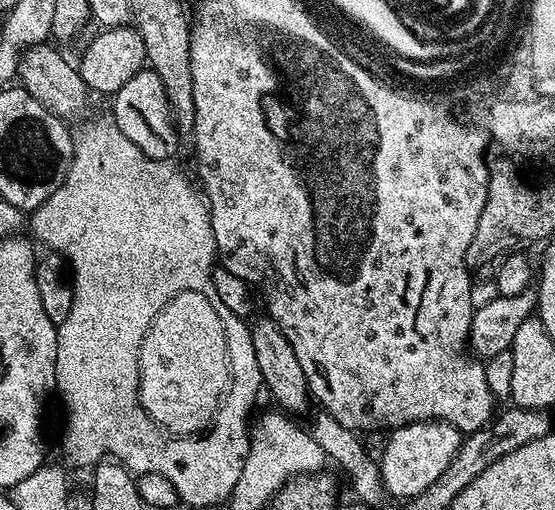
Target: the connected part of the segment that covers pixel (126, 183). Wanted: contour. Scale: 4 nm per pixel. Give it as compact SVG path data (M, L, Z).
M107 123L88 124L80 133L78 131L75 133L72 142L70 170L66 174L62 186L58 186L58 190L54 190L54 194L50 194L50 198L46 198L46 202L42 202L42 206L38 206L30 216L30 228L32 224L33 232L31 235L37 241L40 239L45 244L43 246L45 249L63 256L72 277L74 306L70 306L70 314L67 316L66 322L58 325L56 330L55 391L60 392L60 400L64 403L64 416L68 419L68 425L64 428L64 456L76 468L87 468L88 470L105 458L111 458L113 461L119 461L133 474L136 474L136 464L152 464L152 472L160 474L162 438L165 433L157 428L156 423L147 416L144 407L140 405L140 347L145 334L148 333L148 327L152 324L152 319L179 292L200 292L204 296L214 297L212 270L218 260L216 243L205 197L197 189L197 193L192 189L191 182L175 168L175 163L150 158L133 140L126 138L115 123Z

